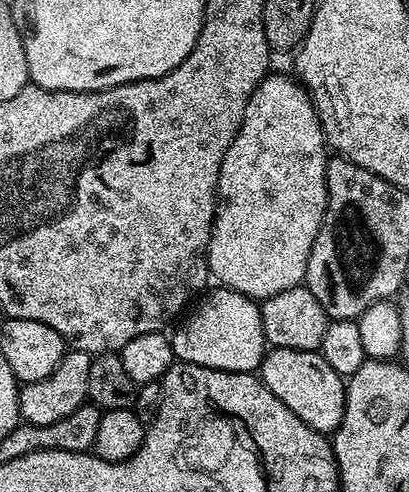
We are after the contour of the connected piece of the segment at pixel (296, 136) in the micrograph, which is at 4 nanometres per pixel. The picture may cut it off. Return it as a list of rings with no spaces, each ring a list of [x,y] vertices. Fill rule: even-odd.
[[[291,74],[265,75],[254,89],[242,117],[242,125],[226,149],[216,190],[216,220],[208,246],[208,270],[221,287],[263,301],[304,283],[310,249],[322,229],[328,208],[326,165],[330,158],[324,130],[312,98]]]

